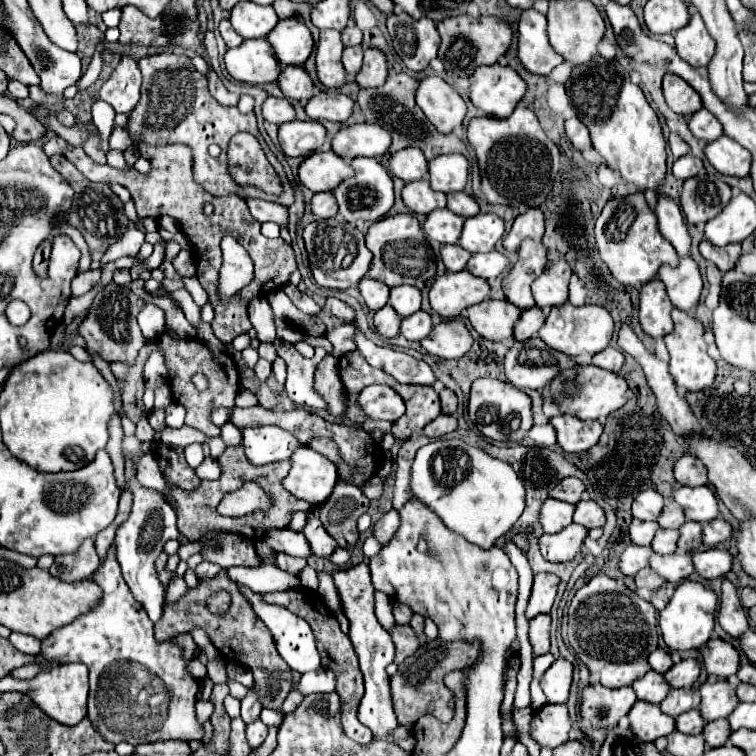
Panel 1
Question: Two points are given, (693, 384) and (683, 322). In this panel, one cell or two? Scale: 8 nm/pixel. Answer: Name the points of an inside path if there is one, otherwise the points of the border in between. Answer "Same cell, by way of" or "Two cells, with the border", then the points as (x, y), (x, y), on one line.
Same cell, by way of (690, 353)

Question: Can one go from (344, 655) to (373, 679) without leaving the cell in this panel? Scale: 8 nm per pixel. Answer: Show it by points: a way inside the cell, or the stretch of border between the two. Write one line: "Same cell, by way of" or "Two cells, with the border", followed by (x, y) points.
Two cells, with the border (348, 635), (358, 655), (359, 667), (363, 674), (365, 686), (365, 694), (359, 705), (358, 718), (365, 727), (372, 731), (373, 739)

